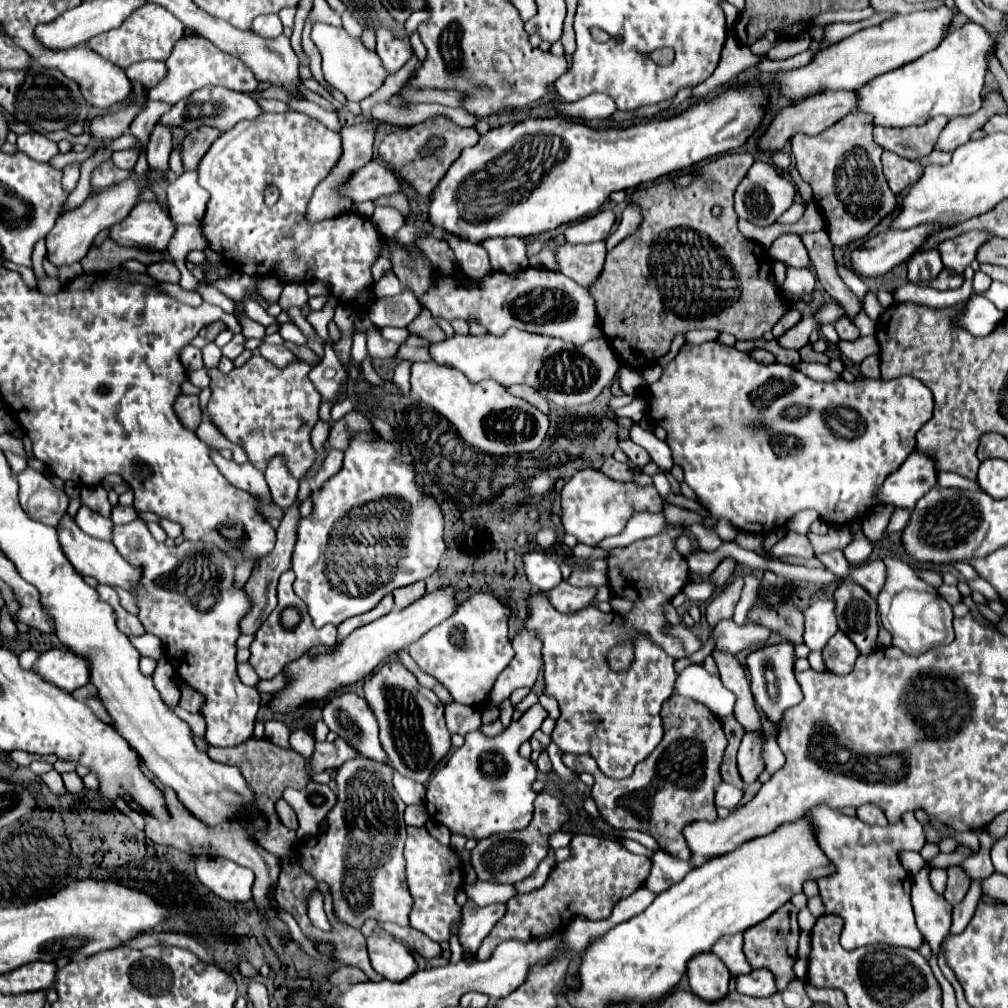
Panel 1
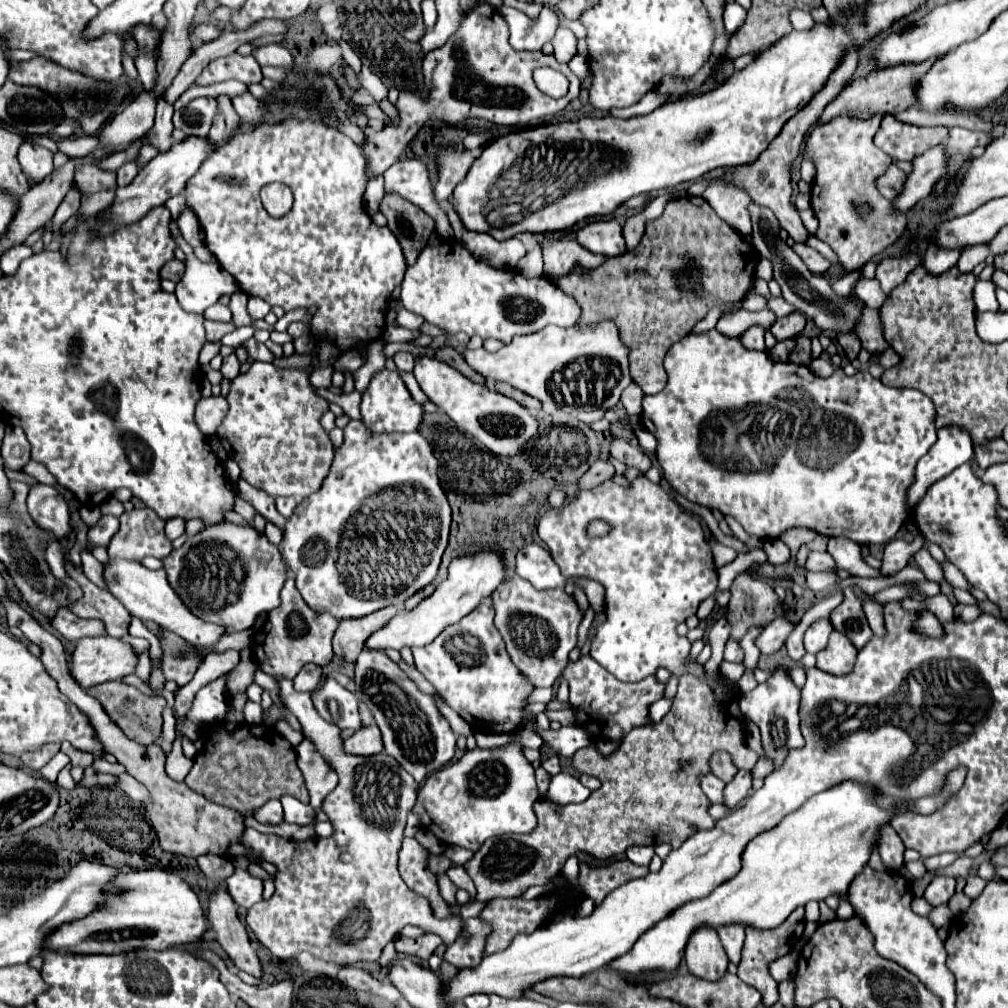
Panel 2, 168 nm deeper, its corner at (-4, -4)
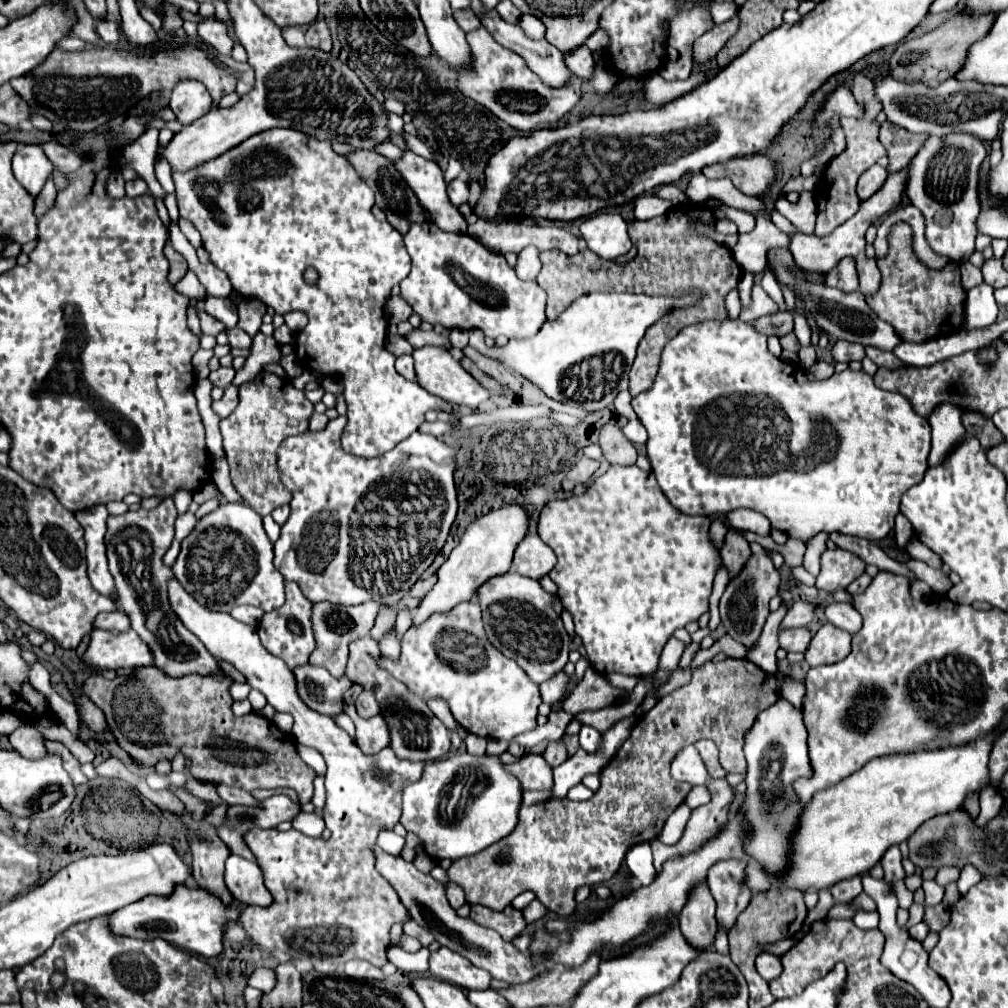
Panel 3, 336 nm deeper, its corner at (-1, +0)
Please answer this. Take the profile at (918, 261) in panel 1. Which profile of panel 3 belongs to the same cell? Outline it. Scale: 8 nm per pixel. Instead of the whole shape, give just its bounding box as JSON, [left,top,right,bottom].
[905,134,987,264]

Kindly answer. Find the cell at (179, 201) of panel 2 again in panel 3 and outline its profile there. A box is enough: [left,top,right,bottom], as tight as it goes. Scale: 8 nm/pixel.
[178,217,202,249]

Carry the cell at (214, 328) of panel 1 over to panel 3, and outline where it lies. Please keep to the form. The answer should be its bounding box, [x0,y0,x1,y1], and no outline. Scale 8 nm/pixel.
[199,308,225,336]

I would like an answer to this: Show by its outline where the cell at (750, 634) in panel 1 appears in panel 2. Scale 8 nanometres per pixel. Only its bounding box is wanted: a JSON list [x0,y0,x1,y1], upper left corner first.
[756,618,794,654]

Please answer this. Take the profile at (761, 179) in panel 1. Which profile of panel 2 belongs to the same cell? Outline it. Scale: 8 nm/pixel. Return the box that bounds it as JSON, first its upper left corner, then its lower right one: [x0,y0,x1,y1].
[748,202,860,332]

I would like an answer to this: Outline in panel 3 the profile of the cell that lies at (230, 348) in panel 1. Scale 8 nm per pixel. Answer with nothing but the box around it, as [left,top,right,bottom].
[209,366,235,390]

